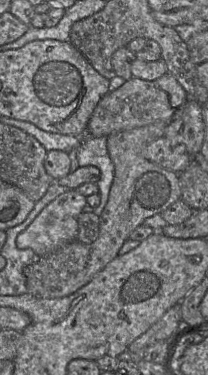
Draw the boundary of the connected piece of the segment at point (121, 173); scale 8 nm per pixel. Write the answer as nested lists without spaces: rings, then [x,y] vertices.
[[[156,121],[107,137],[107,149],[115,171],[107,204],[100,215],[97,239],[90,244],[75,240],[51,254],[37,257],[24,269],[28,293],[41,299],[57,299],[75,293],[119,255],[130,233],[143,225],[145,219],[161,214],[181,199],[179,174],[159,167],[143,156],[145,147],[164,136],[167,127],[166,122]]]

